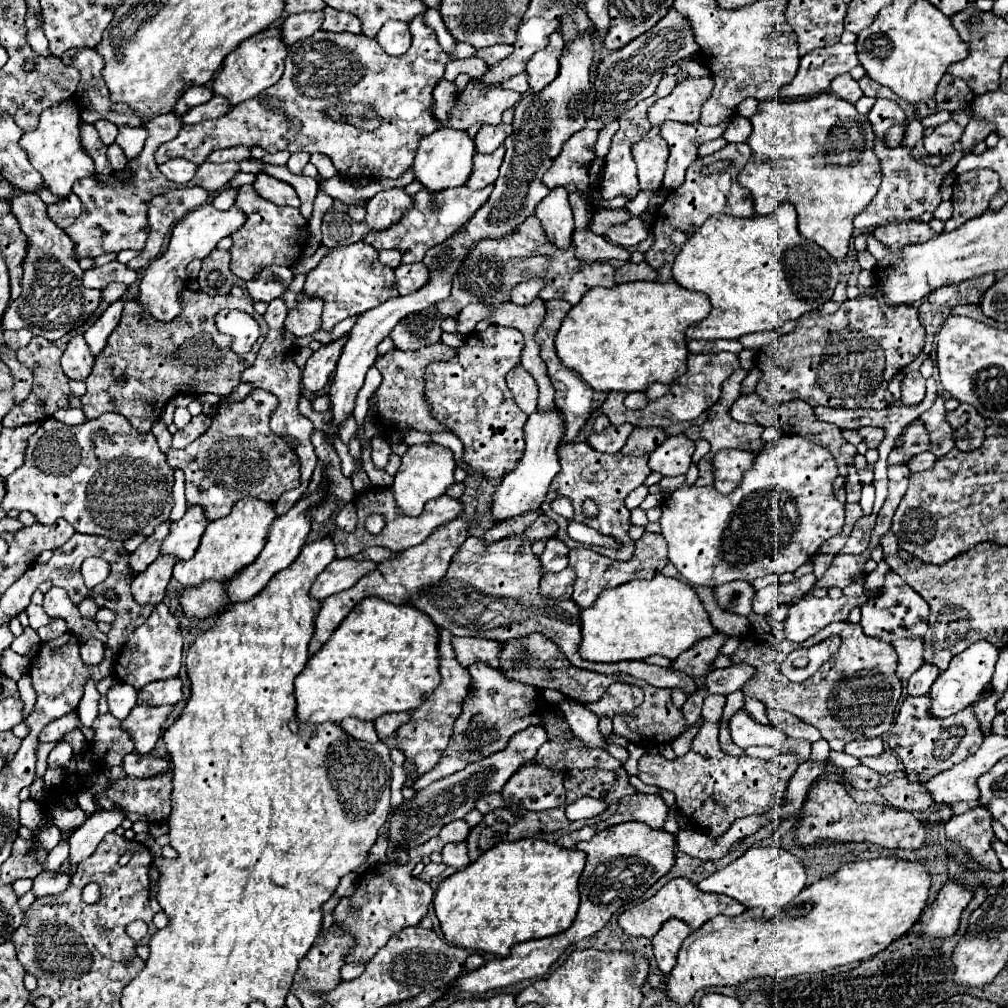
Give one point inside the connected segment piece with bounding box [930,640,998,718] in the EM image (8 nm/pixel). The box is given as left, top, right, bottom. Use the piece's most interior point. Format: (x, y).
(970, 672)

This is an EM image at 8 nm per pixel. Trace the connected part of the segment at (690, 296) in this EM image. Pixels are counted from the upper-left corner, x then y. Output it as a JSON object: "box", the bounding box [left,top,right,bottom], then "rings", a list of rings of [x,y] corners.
{"box":[556,282,710,392],"rings":[[[626,282],[614,288],[594,288],[582,296],[582,300],[566,314],[558,336],[556,354],[562,364],[574,370],[588,386],[602,392],[642,392],[648,384],[672,384],[686,374],[686,328],[704,320],[710,314],[710,300],[702,292],[692,292],[668,282]]]}

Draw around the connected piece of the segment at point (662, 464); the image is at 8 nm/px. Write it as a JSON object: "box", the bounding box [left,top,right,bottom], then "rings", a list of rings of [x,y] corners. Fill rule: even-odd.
{"box":[648,434,694,476],"rings":[[[684,434],[668,436],[662,444],[658,444],[658,448],[654,448],[654,452],[650,452],[648,466],[662,476],[680,476],[688,472],[692,454],[694,442],[690,438],[686,438]]]}

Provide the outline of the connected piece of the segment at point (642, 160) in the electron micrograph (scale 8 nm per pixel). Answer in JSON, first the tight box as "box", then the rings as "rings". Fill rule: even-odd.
{"box":[632,126,668,192],"rings":[[[658,126],[650,128],[650,132],[634,144],[632,158],[638,166],[640,188],[652,192],[662,188],[662,176],[666,172],[668,160],[668,144],[662,140]]]}

